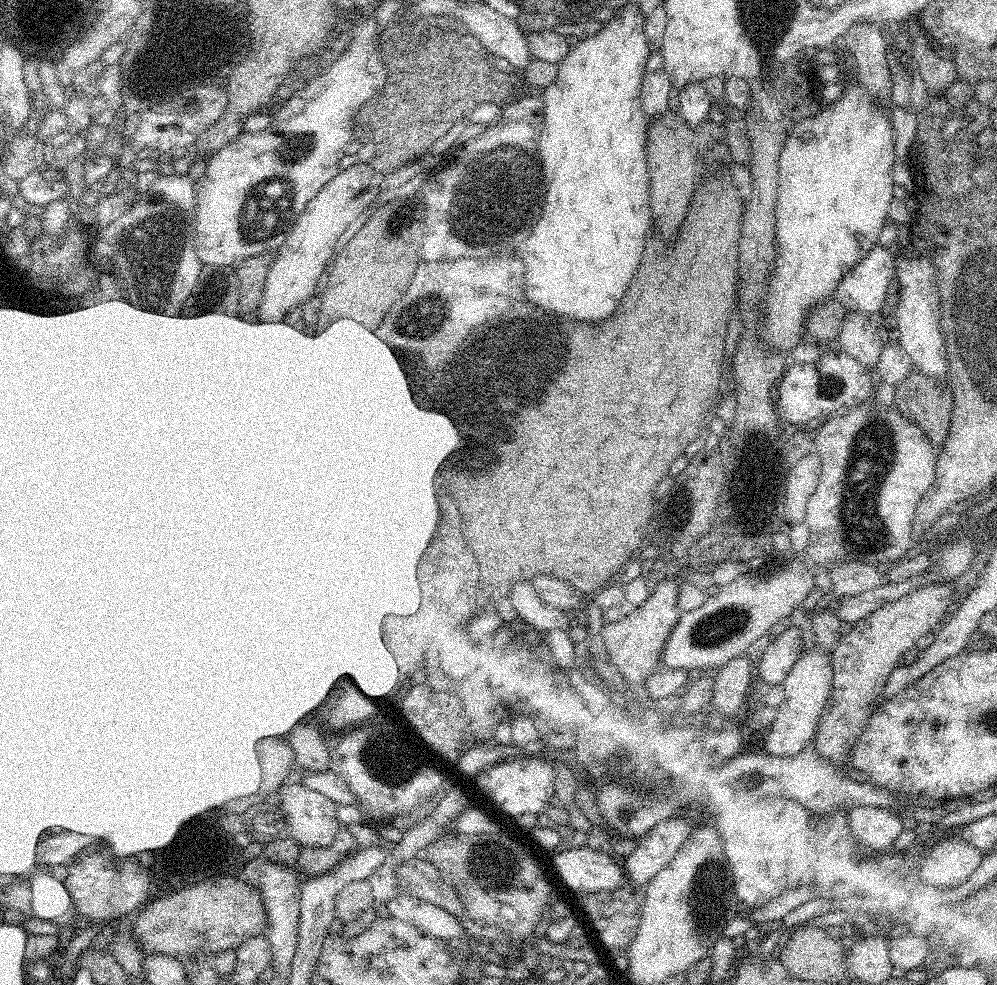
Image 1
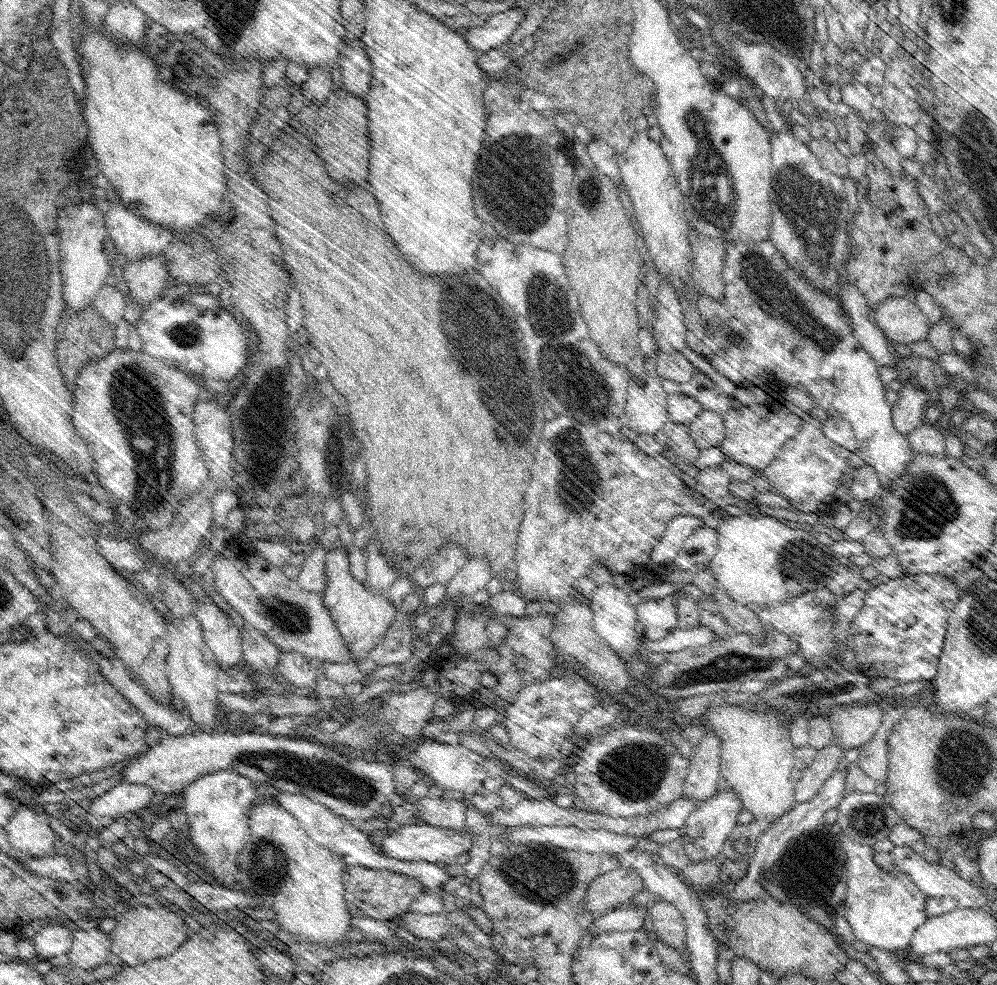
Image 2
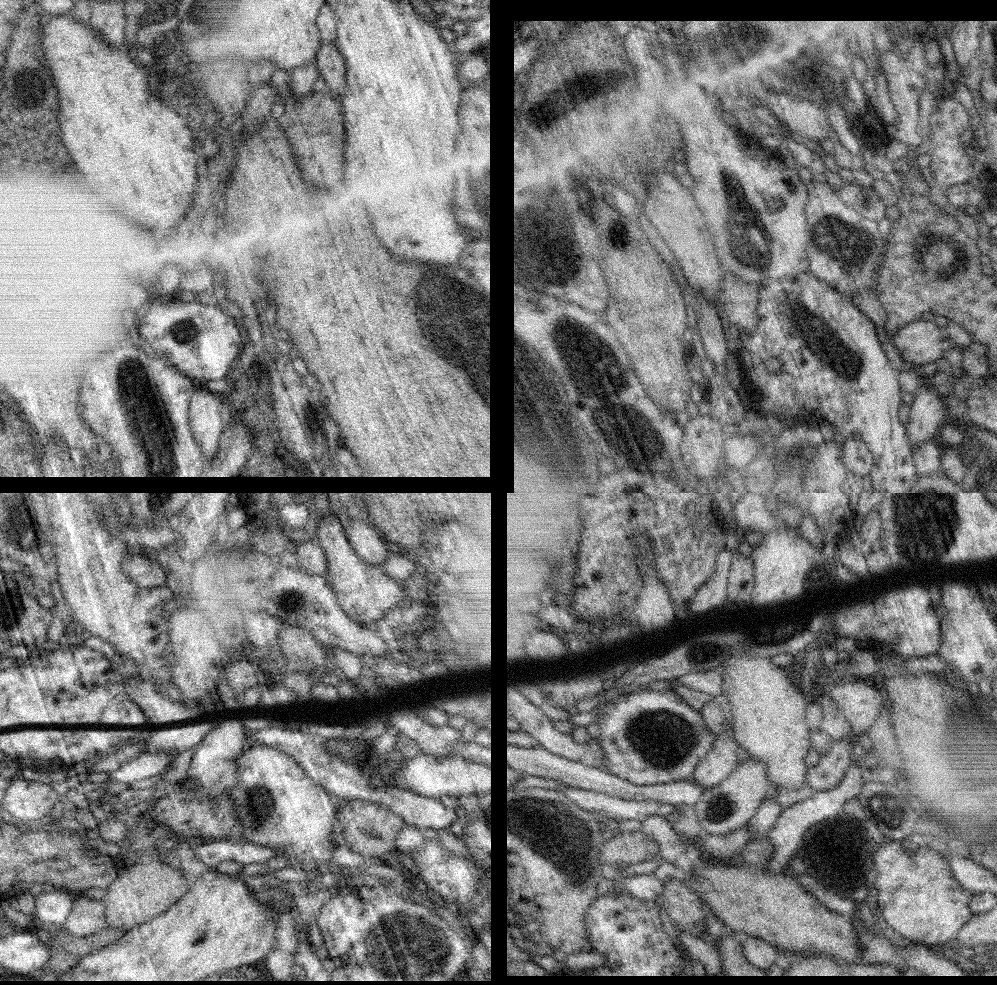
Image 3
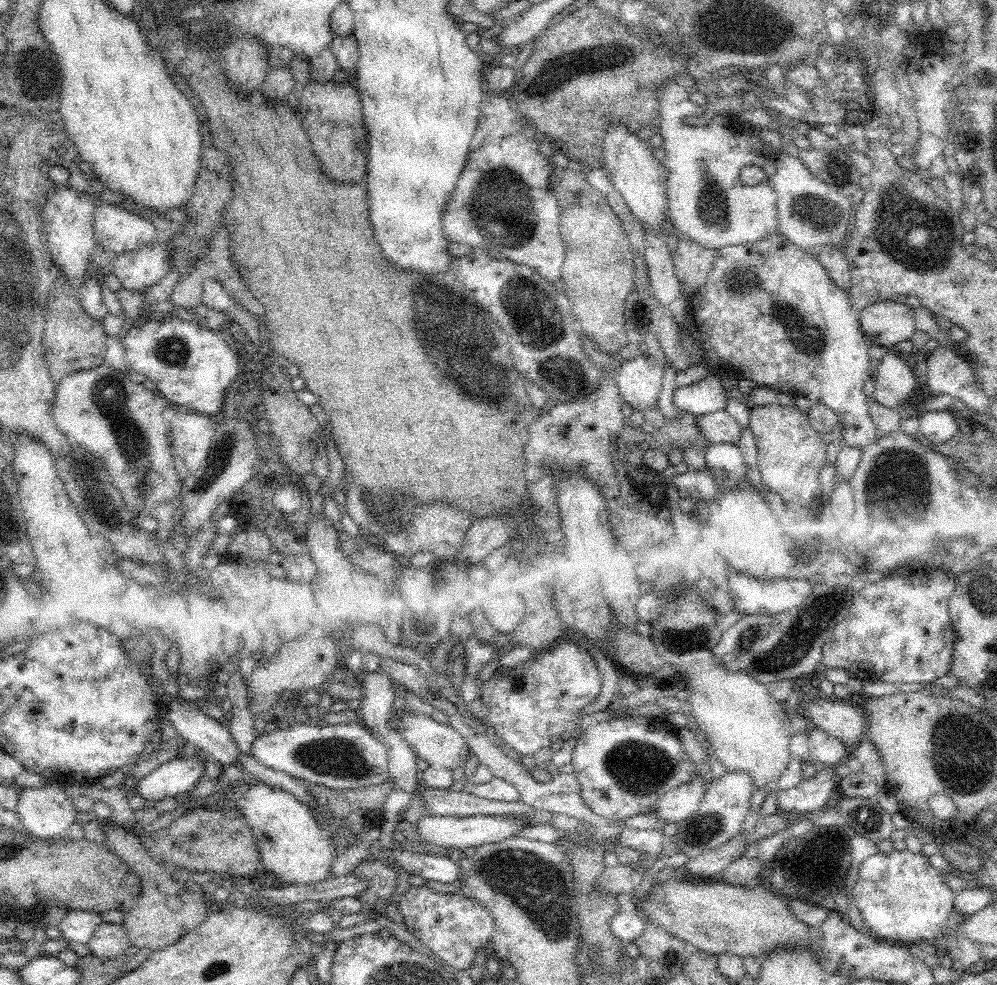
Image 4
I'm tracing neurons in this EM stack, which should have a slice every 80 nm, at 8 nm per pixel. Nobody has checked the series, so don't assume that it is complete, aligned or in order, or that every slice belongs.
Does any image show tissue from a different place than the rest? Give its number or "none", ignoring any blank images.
none

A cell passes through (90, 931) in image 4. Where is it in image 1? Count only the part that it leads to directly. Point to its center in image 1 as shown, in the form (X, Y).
(909, 953)

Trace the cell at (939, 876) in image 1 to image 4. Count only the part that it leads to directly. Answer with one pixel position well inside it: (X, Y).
(47, 812)

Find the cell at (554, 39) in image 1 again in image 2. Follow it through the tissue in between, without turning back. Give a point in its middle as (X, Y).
(493, 34)

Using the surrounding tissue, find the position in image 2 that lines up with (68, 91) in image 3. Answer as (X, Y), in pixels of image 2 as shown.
(85, 68)

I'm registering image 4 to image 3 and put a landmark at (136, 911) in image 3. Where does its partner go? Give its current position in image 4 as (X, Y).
(155, 939)

